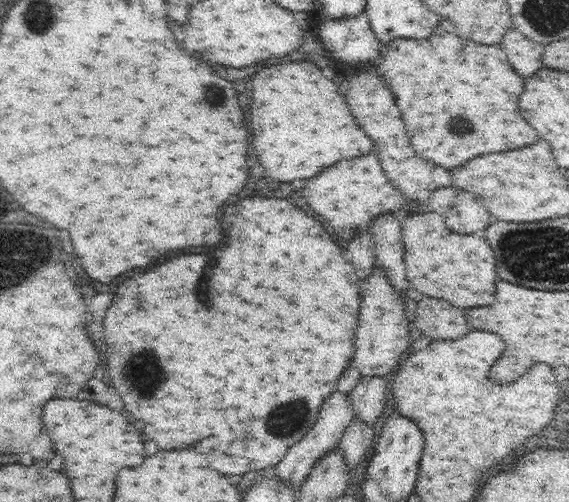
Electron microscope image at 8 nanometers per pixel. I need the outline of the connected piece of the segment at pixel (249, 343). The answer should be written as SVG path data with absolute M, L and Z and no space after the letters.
M254 199L254 201L238 201L236 205L228 205L224 209L224 223L228 225L228 239L222 249L216 249L212 259L214 267L208 269L208 255L180 255L174 257L152 271L128 279L120 285L110 309L104 317L104 335L106 335L106 355L108 355L108 373L114 381L112 385L120 393L126 403L126 409L140 419L146 433L158 443L160 449L180 449L190 443L198 443L206 437L217 436L224 444L224 455L242 455L242 463L214 463L220 473L242 475L246 471L266 469L284 459L288 449L298 443L316 423L320 405L336 391L340 373L350 365L354 359L354 333L358 325L358 311L362 299L362 285L348 261L342 259L338 245L330 239L324 231L322 223L306 215L294 203L280 201L280 199Z

